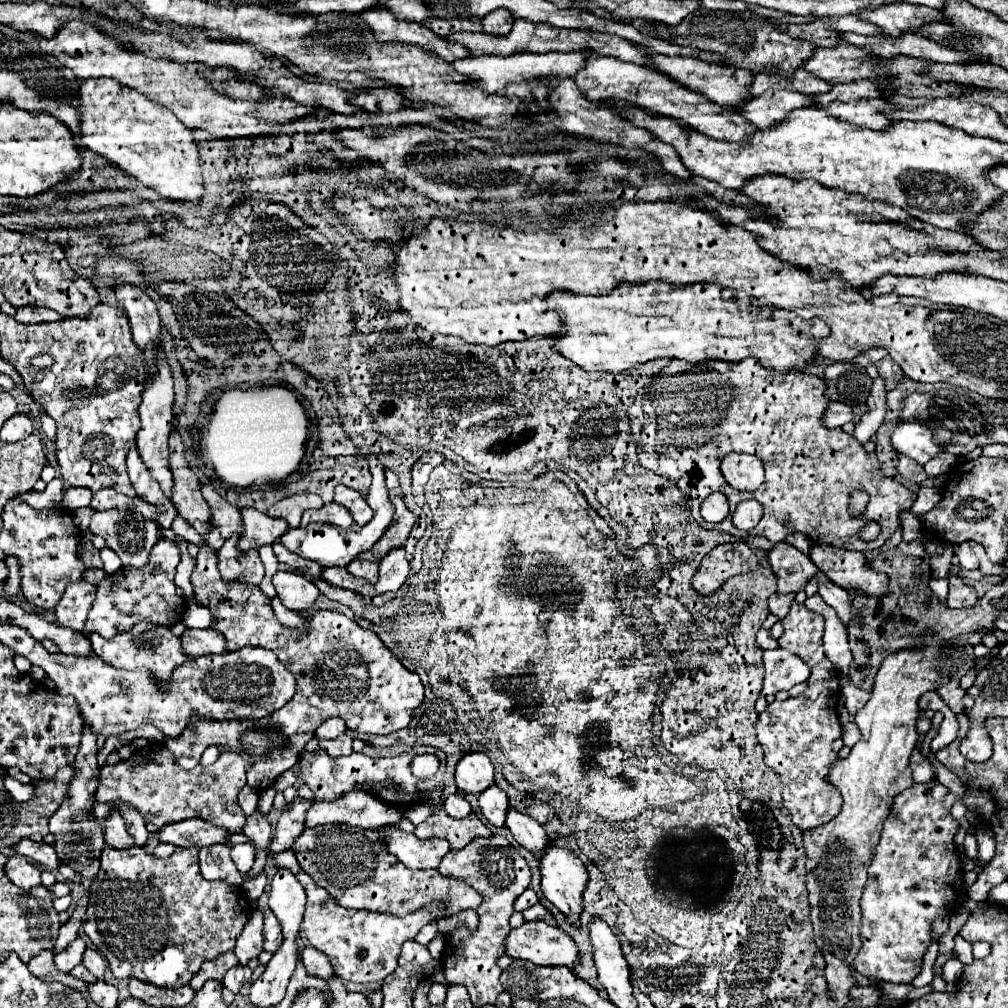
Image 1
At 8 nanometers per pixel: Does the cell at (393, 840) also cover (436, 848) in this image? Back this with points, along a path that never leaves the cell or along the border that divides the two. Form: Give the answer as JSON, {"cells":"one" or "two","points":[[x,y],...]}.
{"cells":"one","points":[[415,848]]}

